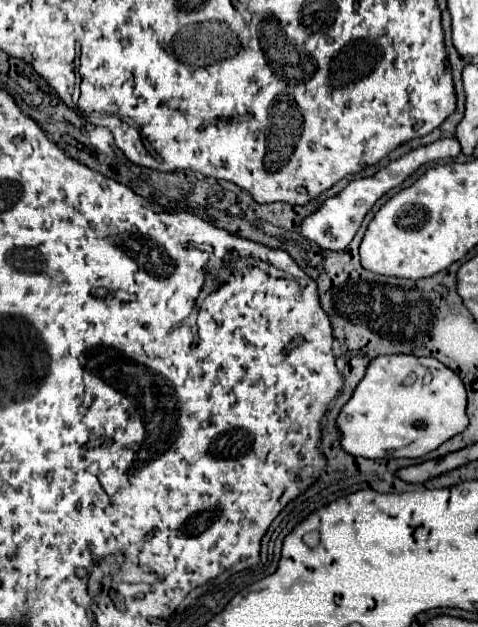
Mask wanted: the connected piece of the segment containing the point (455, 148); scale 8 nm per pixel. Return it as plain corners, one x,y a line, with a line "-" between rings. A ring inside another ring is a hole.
442,138
438,142
432,142
428,146
420,146
412,152
408,152
406,156
390,162
388,166
380,168
374,176
370,178
360,178
360,180
352,180
338,196
328,198
316,212
312,212
310,216
306,216
300,224
300,234
312,242
316,242
320,248
324,250
342,250
350,244
350,240
354,238
356,230
360,228
366,212
376,204
376,200
380,196
384,196
388,190
400,186
410,174
414,174
422,164
426,162
436,162
436,160
448,160
460,154
460,144
456,138

